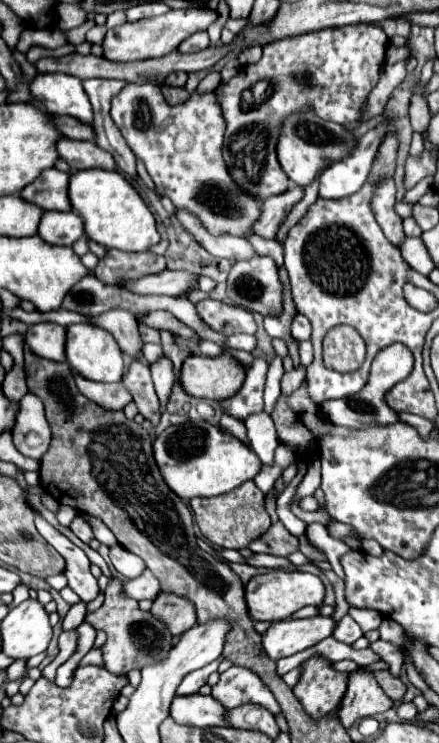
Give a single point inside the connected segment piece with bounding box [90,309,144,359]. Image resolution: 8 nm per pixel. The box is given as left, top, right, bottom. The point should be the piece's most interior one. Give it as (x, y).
(120, 323)

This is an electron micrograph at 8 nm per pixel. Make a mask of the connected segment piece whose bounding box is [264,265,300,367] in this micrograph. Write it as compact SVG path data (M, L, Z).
M284 265L278 269L278 277L280 277L280 283L282 283L282 311L278 315L264 317L264 327L266 327L266 331L268 331L270 337L286 341L288 353L292 357L294 367L300 367L298 341L290 335L290 325L292 325L292 319L298 315L298 309L296 309L292 293L290 293L290 281L288 281L288 273L286 273Z

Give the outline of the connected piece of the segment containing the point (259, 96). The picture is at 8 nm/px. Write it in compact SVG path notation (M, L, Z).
M374 23L322 29L290 37L264 47L258 63L242 67L230 81L216 87L216 99L226 121L224 161L234 183L248 195L266 201L290 187L276 161L276 133L280 121L294 111L314 109L318 117L340 125L352 125L362 117L362 105L378 83L388 37Z

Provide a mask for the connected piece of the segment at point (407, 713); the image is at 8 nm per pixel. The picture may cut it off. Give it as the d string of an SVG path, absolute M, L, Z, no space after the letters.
M402 701L398 707L396 707L396 715L398 715L398 721L414 721L418 709L414 707L414 703L406 703Z

